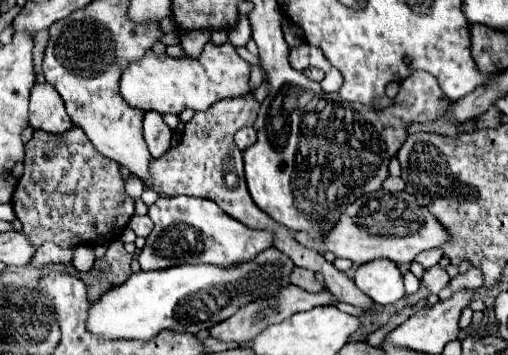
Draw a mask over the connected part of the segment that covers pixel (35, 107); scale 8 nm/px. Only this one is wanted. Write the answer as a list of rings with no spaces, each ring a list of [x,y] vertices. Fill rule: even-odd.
[[[35,83],[31,89],[29,125],[49,133],[63,133],[73,127],[69,115],[65,113],[61,95],[49,83]]]

